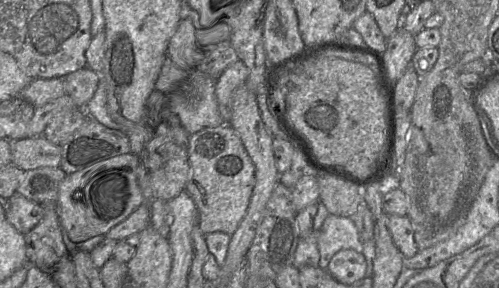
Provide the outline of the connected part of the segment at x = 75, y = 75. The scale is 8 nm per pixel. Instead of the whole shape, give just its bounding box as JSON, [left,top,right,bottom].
[63,65,100,108]

